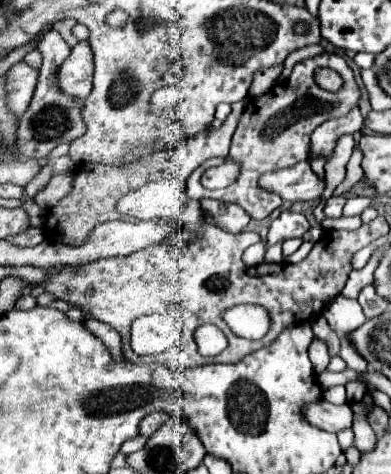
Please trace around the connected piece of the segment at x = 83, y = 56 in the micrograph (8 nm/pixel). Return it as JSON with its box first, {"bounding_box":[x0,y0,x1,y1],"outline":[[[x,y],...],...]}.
{"bounding_box":[57,42,93,100],"outline":[[[79,42],[71,50],[69,58],[59,68],[57,80],[63,94],[77,100],[89,96],[89,90],[93,88],[93,54],[87,42]]]}

